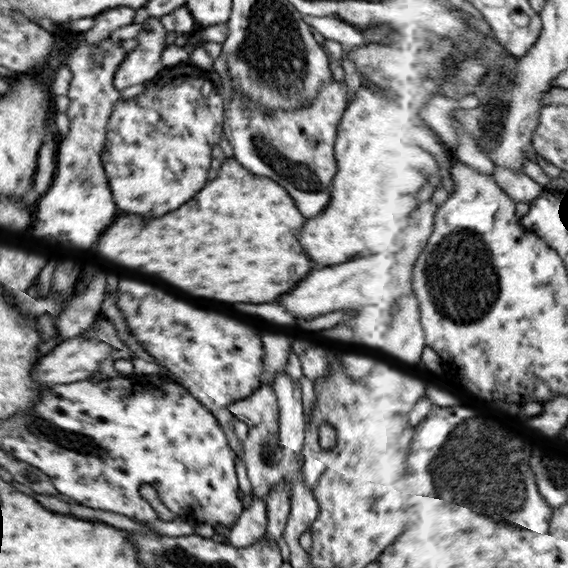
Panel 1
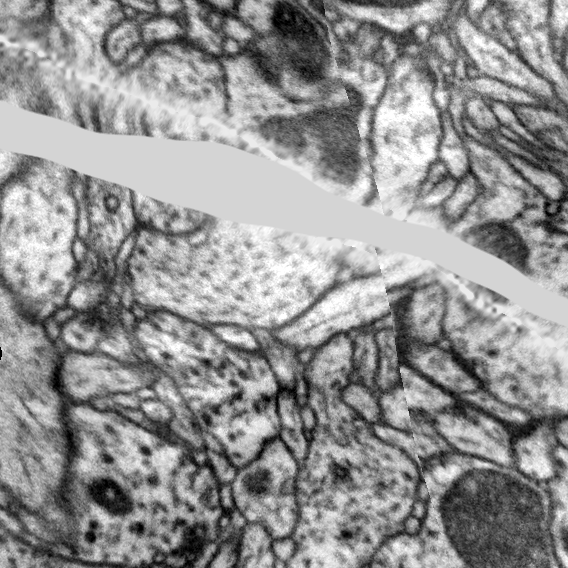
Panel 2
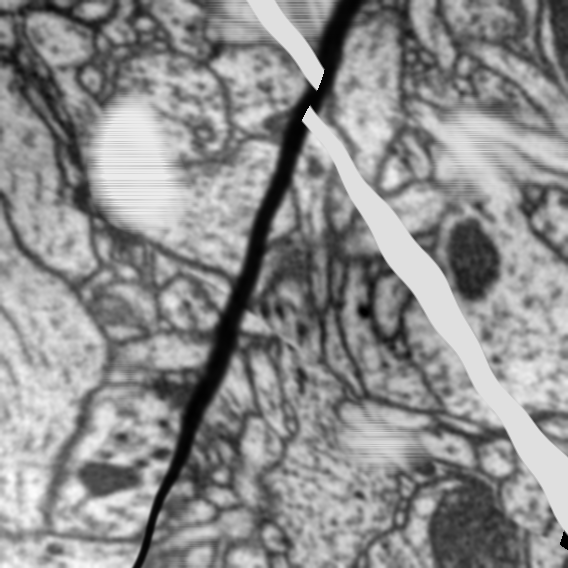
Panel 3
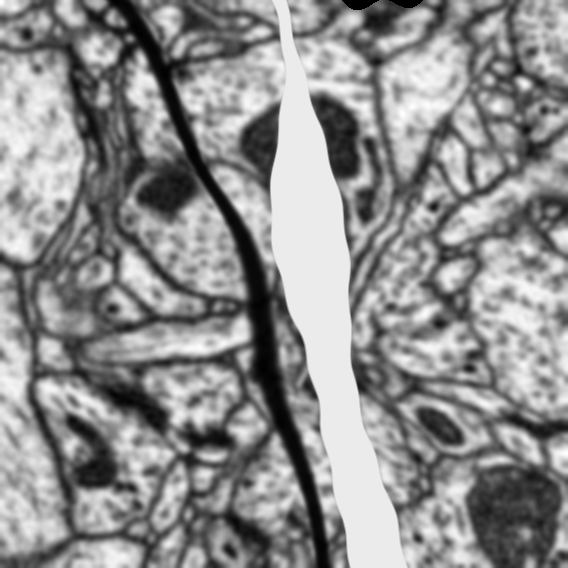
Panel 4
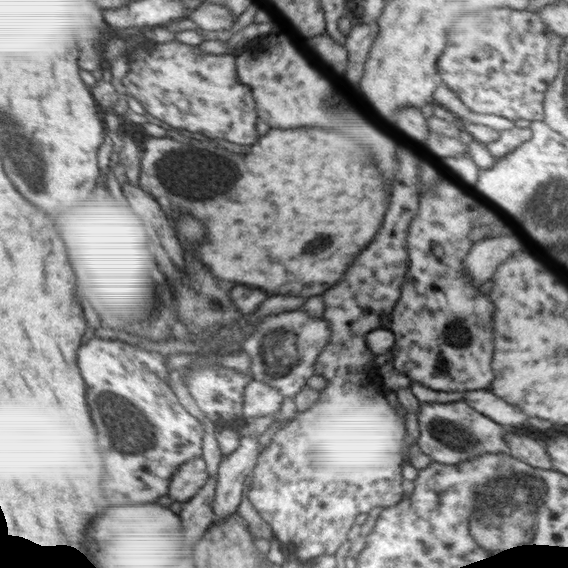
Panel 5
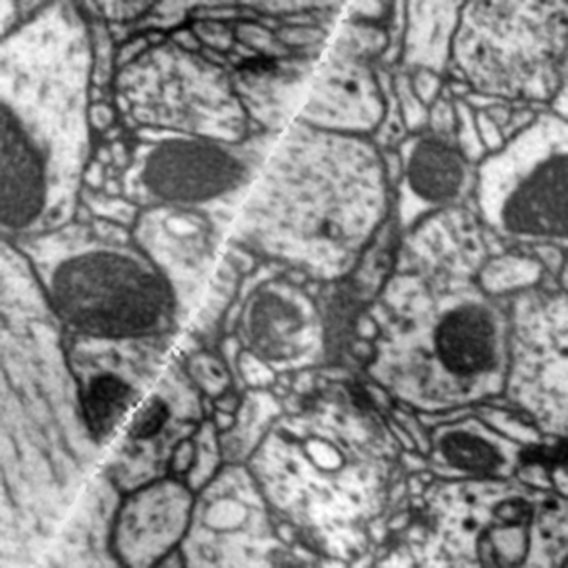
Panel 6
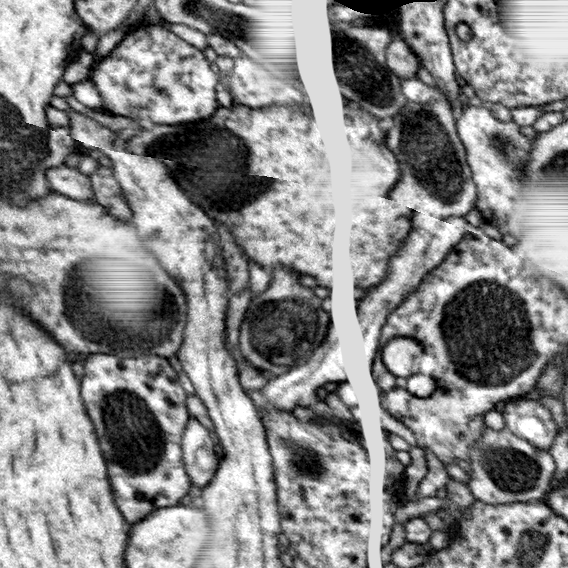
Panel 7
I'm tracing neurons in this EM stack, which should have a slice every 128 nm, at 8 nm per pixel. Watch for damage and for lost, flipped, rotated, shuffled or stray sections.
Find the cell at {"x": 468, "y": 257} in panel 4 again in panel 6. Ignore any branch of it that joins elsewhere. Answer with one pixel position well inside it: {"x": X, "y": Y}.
{"x": 507, "y": 274}

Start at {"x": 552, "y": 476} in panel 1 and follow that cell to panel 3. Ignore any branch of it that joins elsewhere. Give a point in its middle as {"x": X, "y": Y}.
{"x": 534, "y": 495}

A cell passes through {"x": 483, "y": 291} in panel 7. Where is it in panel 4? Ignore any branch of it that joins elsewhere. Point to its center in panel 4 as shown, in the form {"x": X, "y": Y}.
{"x": 427, "y": 342}

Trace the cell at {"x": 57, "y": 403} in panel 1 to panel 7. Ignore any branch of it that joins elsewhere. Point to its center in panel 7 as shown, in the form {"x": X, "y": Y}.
{"x": 138, "y": 407}

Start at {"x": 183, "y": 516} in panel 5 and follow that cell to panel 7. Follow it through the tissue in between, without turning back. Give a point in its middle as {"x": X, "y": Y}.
{"x": 201, "y": 460}

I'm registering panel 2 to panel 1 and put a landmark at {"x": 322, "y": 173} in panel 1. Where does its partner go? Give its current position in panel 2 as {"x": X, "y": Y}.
{"x": 352, "y": 167}

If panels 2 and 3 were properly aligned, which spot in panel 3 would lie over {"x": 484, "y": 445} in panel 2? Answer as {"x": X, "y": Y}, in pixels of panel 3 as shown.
{"x": 441, "y": 449}

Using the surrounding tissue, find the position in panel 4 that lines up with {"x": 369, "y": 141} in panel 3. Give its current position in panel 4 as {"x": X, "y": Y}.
{"x": 400, "y": 198}

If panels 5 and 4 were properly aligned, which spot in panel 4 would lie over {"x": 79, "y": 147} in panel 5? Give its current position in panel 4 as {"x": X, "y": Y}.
{"x": 66, "y": 173}

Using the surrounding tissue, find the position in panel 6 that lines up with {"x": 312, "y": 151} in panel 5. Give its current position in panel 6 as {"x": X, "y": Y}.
{"x": 310, "y": 151}

